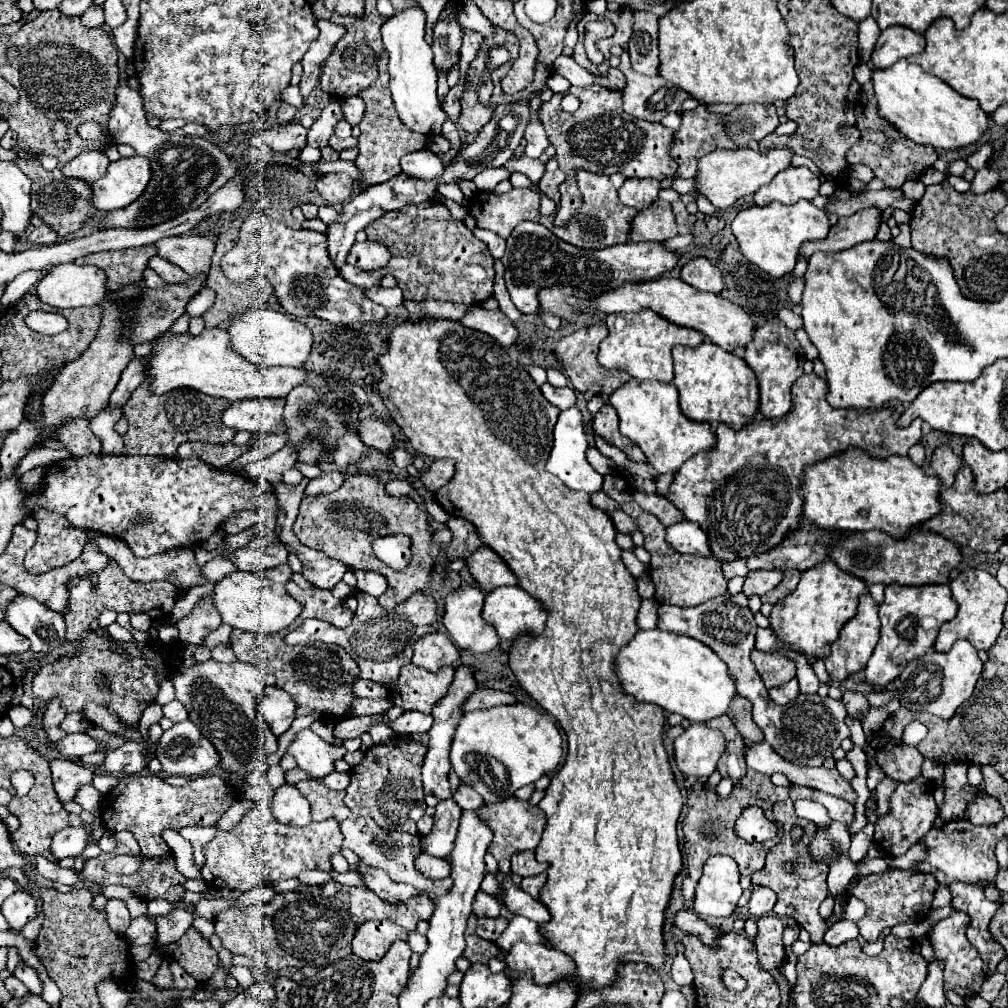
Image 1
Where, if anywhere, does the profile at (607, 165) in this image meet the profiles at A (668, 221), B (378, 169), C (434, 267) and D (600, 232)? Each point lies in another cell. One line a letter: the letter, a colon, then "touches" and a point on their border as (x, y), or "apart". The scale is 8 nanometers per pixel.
A: apart
B: apart
C: apart
D: touches (580, 192)

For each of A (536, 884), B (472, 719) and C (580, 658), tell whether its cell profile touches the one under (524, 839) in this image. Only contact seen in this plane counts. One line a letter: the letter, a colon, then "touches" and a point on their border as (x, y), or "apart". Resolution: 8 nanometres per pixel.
A: apart
B: touches (498, 801)
C: touches (544, 827)

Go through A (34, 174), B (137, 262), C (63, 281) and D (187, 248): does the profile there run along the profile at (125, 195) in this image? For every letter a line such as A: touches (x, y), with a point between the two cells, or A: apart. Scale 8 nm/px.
A: touches (92, 197)
B: apart
C: apart
D: apart

